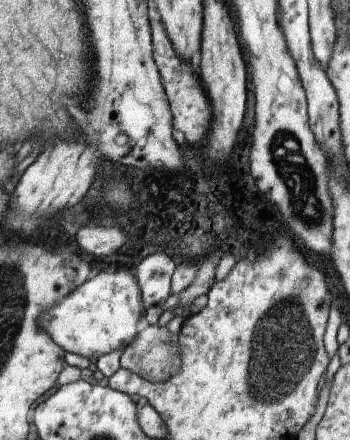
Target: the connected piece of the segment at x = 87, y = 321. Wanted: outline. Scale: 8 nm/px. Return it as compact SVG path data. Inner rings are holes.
M124 269L121 273L101 272L42 312L39 329L66 352L91 360L135 341L139 333L140 312L144 310L140 303L141 292L135 275Z

